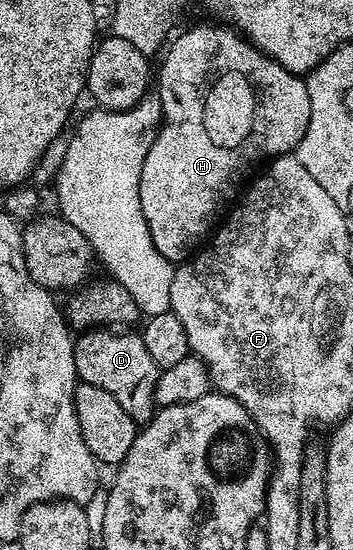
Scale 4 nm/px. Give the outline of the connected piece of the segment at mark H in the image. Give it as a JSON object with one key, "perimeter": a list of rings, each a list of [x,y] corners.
{"perimeter":[[[211,23],[186,29],[163,53],[160,72],[158,68],[158,95],[164,118],[154,146],[150,146],[146,162],[142,162],[140,201],[146,224],[150,226],[150,238],[154,238],[158,254],[173,262],[189,259],[197,247],[195,244],[217,227],[222,213],[237,195],[235,176],[239,172],[259,160],[268,162],[295,153],[306,134],[306,126],[310,126],[310,94],[305,77],[286,70],[286,66],[267,56],[261,48],[255,48],[235,28]]]}

